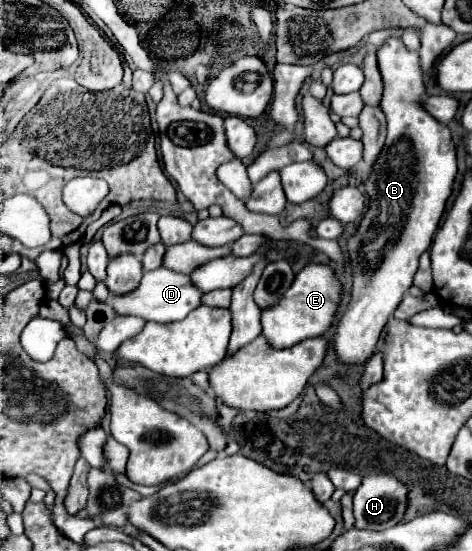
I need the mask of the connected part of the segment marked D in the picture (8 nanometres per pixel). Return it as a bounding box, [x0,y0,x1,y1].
[108,267,204,323]

